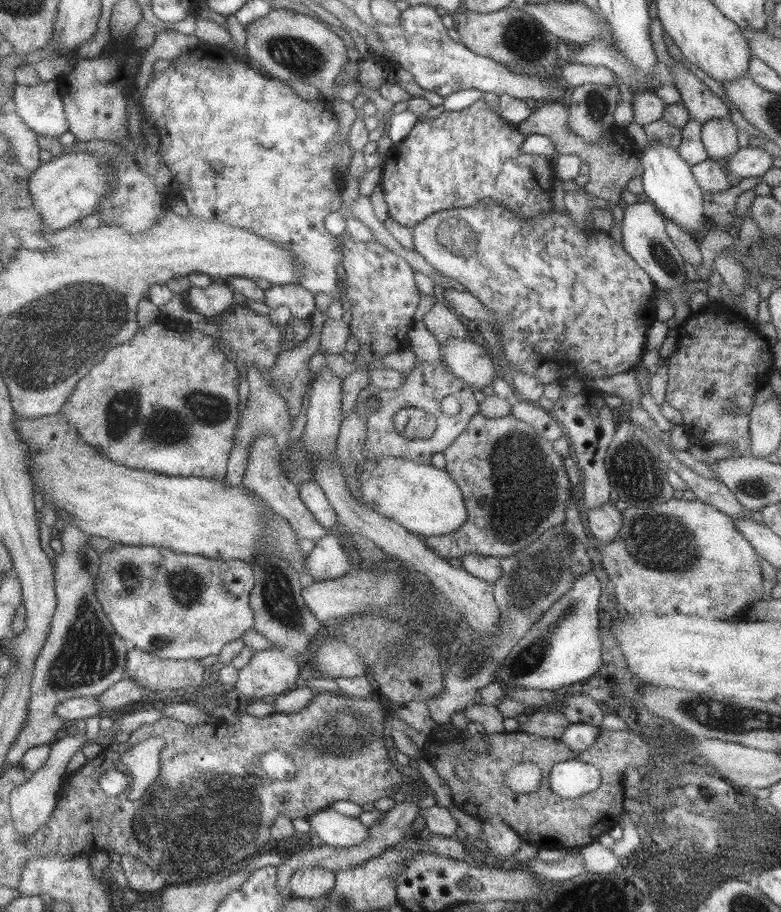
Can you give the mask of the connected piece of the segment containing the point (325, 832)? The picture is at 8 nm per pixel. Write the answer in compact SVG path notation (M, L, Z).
M330 807L318 810L306 819L322 845L339 850L357 846L361 842L369 842L368 828L361 824L357 817L351 818L339 814Z

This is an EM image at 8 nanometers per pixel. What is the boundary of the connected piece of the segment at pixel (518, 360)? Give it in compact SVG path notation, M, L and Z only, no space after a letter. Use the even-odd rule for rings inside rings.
M479 203L475 206L449 208L447 210L439 210L433 215L421 220L421 223L411 228L412 241L414 251L419 253L435 270L442 276L448 276L457 280L462 284L471 296L474 296L485 310L488 310L496 323L492 324L492 331L496 334L496 340L500 342L502 348L503 359L507 361L507 365L511 369L530 374L536 378L541 384L551 384L558 382L562 384L568 378L601 378L625 372L633 367L635 363L644 354L646 349L646 332L654 319L653 309L655 301L655 288L653 281L649 275L641 270L640 266L625 252L621 243L615 242L605 232L594 230L590 234L583 234L579 230L575 230L571 218L566 213L558 213L552 210L549 214L531 218L531 220L523 220L517 218L515 214L511 214L504 206L499 203Z

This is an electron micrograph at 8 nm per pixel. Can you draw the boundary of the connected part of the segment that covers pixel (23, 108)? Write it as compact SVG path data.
M55 81L37 86L15 83L9 108L36 136L59 138L67 131L61 94Z

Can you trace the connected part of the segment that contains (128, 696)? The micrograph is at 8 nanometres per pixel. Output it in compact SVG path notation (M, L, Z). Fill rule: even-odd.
M126 675L106 689L107 690L97 695L99 707L101 707L103 711L111 711L123 707L150 695L150 692L145 691L142 686L137 686L132 680L129 680Z

